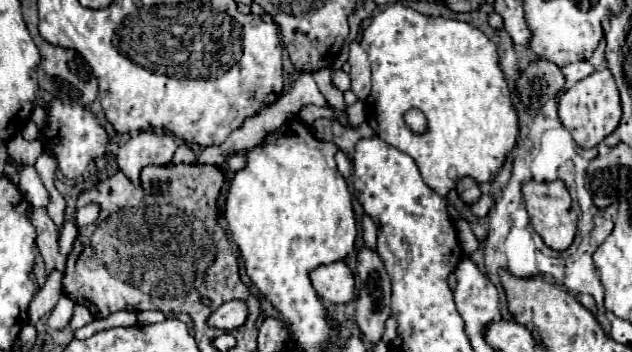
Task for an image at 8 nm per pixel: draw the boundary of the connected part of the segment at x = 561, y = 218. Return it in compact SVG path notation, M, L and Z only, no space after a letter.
M528 180L522 186L522 194L524 194L524 204L526 210L530 214L530 224L532 228L542 236L544 244L550 246L552 250L566 250L576 234L576 220L572 220L570 216L570 194L566 190L566 184L562 180L554 180L554 182L536 182L536 180Z

